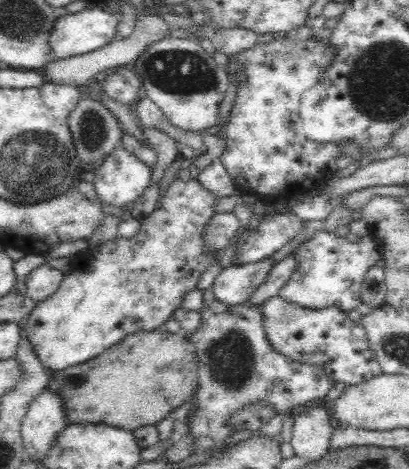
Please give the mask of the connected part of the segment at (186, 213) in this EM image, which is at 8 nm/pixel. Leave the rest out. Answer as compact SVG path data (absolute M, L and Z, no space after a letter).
M176 179L169 190L165 192L165 196L158 201L158 208L147 218L141 220L141 232L135 234L133 238L119 238L106 241L105 244L97 246L97 248L88 247L86 250L72 256L70 260L71 269L69 274L66 274L61 280L61 284L56 288L55 292L45 297L45 300L37 302L33 311L22 320L19 320L19 330L21 338L25 337L29 345L33 347L35 355L39 357L41 365L47 370L63 370L69 366L75 366L85 362L87 359L95 358L103 351L110 349L111 346L117 344L120 340L123 340L127 335L137 333L139 331L153 331L158 330L171 316L175 313L176 309L181 306L181 300L183 300L183 294L187 294L191 288L195 288L201 272L209 266L209 262L213 260L214 254L210 254L203 243L203 228L205 224L210 222L210 219L215 215L215 199L213 193L203 189L202 184L197 180L189 180L189 182L183 182L183 180Z

